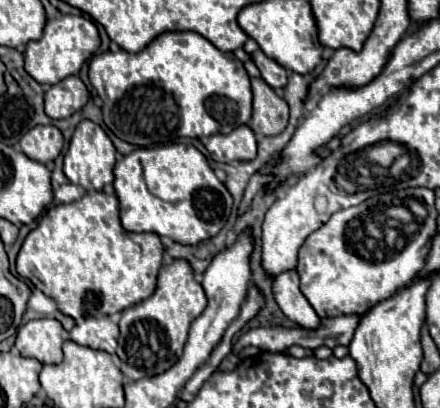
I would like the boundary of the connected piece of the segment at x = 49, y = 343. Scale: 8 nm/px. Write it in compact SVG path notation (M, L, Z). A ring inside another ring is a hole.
M54 318L30 320L16 334L16 348L26 358L36 358L42 364L58 364L62 360L64 328Z

